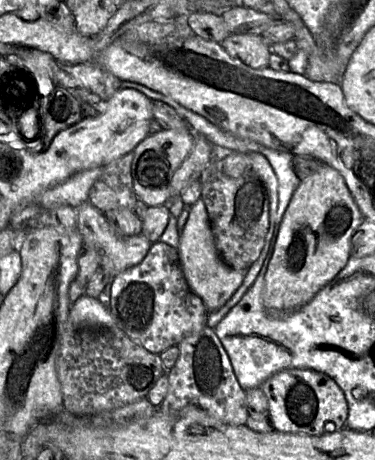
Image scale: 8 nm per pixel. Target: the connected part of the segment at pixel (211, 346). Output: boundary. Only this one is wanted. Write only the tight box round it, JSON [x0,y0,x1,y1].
[156,326,248,425]

